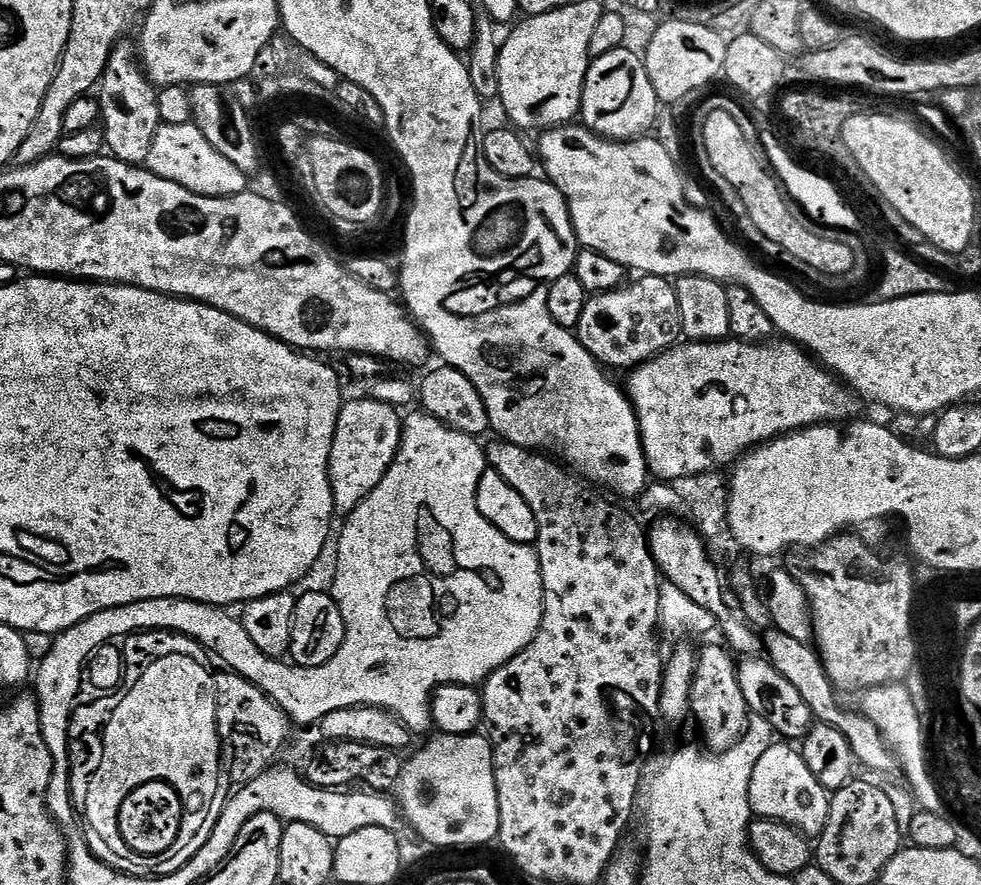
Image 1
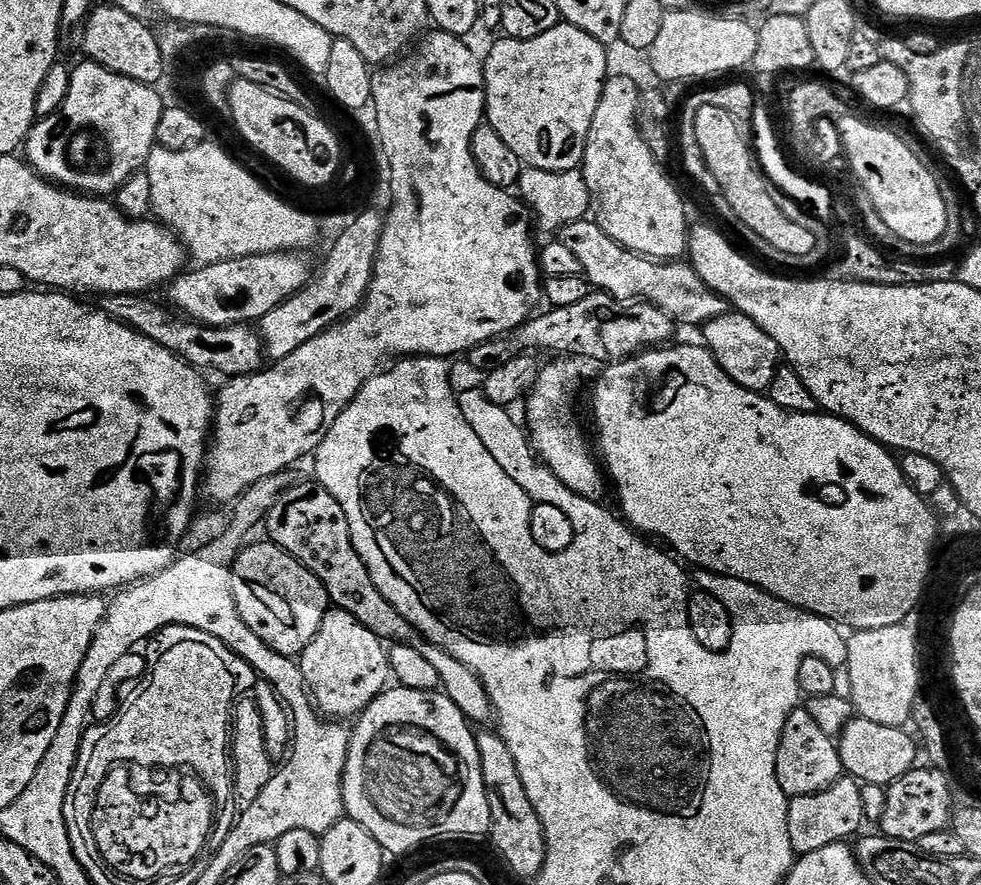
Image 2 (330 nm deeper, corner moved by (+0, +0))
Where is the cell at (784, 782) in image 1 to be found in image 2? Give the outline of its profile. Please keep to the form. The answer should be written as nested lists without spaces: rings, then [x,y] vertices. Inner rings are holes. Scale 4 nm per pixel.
[[[798,706],[786,718],[786,726],[782,730],[782,738],[778,742],[778,758],[776,759],[776,777],[778,786],[788,797],[818,794],[830,785],[838,783],[845,775],[840,761],[840,749],[837,741],[827,736],[818,727],[818,722],[810,718],[807,707]]]

